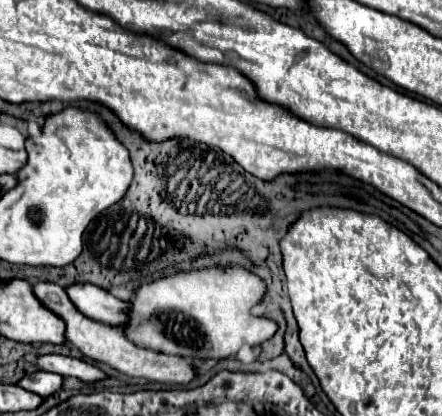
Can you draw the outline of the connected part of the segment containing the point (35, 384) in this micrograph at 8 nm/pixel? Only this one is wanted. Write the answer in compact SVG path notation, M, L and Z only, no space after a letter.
M38 371L38 373L26 375L18 385L28 389L28 391L34 391L40 397L50 397L50 395L54 395L62 387L62 377L56 375L56 373Z

